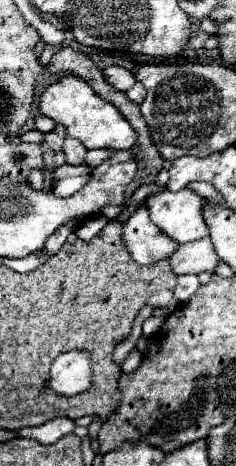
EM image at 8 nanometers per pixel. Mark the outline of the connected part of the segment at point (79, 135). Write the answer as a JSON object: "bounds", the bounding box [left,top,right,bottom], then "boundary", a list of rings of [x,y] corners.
{"bounds":[39,75,137,149],"boundary":[[[65,75],[59,81],[51,83],[41,95],[39,95],[39,113],[45,117],[55,119],[55,123],[63,123],[67,129],[67,135],[73,139],[79,139],[87,149],[131,149],[137,133],[133,127],[121,117],[119,109],[115,105],[109,105],[109,101],[95,95],[91,85],[87,81],[81,81],[81,77]]]}

